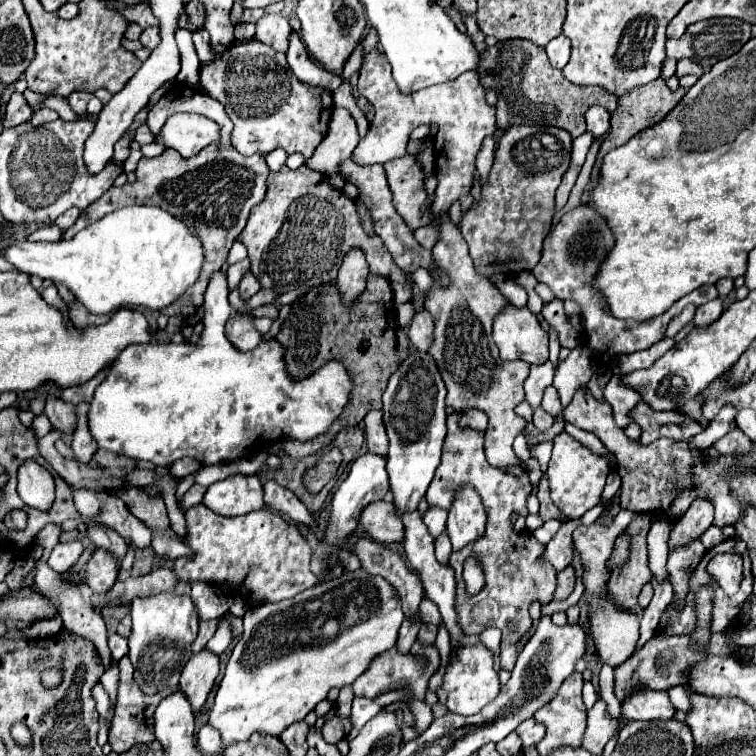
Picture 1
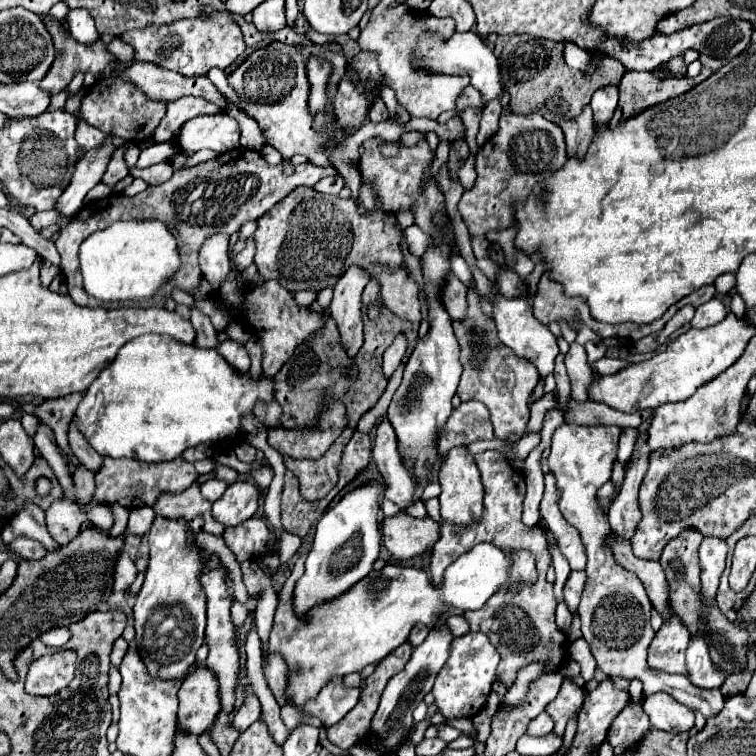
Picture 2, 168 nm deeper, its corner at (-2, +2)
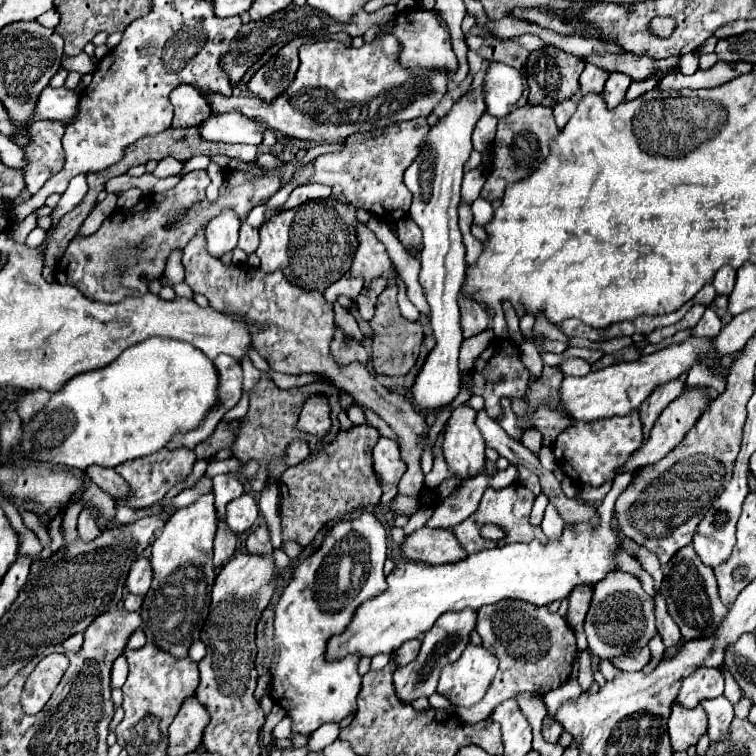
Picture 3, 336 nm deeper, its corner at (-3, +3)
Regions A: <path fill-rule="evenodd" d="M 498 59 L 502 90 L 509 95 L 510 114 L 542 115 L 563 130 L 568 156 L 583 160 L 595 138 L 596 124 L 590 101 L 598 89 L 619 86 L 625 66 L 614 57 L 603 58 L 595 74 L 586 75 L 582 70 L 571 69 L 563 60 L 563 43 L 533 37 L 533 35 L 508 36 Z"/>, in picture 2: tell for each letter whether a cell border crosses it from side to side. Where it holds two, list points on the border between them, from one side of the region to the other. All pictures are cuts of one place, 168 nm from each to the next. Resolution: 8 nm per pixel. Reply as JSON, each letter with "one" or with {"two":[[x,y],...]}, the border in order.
{"A":{"two":[[589,105],[587,104],[576,117],[563,121],[559,125]]}}

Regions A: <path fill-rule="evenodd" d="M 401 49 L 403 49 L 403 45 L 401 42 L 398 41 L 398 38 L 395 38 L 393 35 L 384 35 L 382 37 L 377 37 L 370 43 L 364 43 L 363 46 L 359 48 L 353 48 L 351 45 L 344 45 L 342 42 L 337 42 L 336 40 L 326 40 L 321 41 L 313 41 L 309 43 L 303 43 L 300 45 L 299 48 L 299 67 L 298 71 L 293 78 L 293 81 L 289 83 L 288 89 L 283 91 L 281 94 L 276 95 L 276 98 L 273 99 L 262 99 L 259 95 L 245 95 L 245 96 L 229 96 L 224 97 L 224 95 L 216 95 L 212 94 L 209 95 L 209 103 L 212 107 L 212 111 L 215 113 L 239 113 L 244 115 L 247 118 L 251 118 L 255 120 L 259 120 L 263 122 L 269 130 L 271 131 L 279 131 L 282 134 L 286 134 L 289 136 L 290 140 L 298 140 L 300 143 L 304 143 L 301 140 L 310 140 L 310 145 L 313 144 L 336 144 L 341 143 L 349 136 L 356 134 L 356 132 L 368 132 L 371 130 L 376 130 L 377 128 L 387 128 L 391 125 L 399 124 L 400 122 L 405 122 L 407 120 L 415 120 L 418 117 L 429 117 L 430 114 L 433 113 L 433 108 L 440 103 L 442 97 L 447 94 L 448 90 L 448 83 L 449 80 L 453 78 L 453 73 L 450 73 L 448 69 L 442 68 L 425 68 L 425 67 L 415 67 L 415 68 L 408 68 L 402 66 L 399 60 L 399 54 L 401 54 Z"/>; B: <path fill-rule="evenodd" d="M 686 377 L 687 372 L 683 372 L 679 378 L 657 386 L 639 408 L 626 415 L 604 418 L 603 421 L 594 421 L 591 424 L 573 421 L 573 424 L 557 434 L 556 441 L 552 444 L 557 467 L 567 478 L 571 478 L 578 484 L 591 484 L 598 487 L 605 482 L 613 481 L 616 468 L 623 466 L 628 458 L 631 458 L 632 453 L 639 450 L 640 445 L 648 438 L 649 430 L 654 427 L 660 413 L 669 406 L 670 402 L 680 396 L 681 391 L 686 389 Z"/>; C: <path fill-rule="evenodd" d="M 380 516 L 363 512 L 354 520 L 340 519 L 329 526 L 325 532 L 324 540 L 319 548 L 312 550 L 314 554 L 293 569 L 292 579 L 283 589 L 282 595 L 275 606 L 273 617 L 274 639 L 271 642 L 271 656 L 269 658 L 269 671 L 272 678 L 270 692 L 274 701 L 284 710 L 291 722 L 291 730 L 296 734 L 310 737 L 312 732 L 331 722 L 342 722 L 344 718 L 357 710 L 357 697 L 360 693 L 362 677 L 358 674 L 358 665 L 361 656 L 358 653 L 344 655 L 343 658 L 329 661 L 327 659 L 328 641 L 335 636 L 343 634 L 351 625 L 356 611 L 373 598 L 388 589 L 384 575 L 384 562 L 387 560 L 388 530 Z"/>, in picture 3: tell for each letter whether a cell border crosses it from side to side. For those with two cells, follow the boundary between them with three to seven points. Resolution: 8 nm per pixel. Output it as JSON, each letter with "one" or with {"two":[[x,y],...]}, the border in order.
{"A":"one","B":{"two":[[639,408],[642,424],[643,440]]},"C":"one"}

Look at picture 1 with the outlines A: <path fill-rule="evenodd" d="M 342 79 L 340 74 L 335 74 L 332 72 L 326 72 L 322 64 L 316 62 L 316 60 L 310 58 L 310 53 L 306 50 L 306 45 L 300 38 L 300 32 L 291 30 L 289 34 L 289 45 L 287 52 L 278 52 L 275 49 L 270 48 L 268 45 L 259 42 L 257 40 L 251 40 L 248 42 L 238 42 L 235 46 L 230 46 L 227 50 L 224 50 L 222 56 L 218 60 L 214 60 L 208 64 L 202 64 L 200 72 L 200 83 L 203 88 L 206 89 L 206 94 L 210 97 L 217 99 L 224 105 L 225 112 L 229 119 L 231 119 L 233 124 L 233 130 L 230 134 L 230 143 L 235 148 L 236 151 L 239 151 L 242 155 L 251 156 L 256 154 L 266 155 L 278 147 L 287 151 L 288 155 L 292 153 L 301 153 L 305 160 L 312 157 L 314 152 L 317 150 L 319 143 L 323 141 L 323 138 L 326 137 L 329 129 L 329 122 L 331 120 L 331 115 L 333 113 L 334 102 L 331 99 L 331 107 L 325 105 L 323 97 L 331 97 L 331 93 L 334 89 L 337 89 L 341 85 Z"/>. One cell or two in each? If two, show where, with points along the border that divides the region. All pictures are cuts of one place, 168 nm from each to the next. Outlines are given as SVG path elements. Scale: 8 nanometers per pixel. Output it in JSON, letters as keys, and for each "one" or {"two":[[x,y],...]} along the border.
{"A":{"two":[[286,52],[285,59],[288,67],[302,82],[326,87],[329,90]]}}

